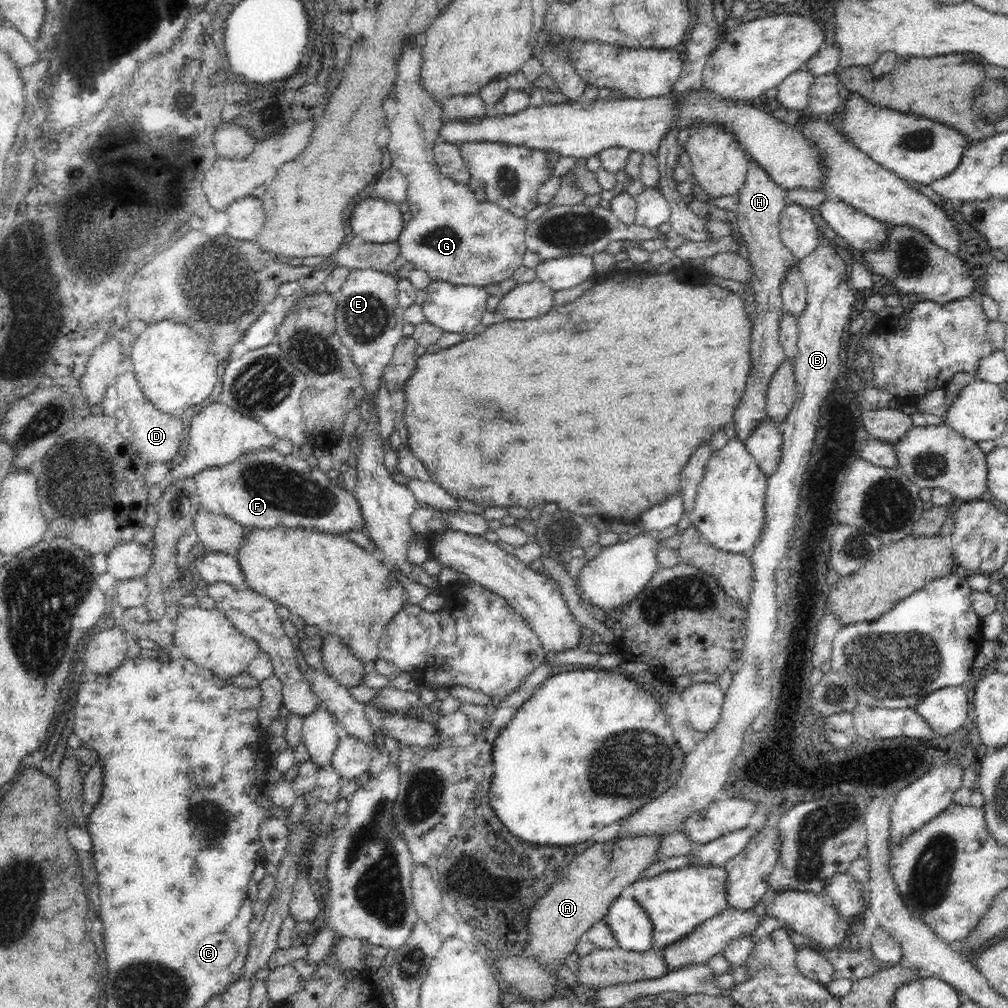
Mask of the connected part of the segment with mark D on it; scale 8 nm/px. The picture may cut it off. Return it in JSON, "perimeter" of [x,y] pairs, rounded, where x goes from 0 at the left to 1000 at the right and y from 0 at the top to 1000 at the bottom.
{"perimeter":[[[133,368],[121,370],[114,378],[118,403],[114,409],[116,427],[139,449],[146,460],[166,459],[175,450],[181,449],[185,427],[173,411],[161,410],[145,395],[134,374]]]}

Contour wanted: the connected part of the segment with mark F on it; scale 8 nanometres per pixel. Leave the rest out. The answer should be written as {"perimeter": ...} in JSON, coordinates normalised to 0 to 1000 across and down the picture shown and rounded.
{"perimeter":[[[271,444],[248,447],[219,463],[200,465],[191,472],[191,476],[199,502],[204,507],[224,512],[240,523],[266,526],[282,522],[340,532],[346,527],[361,524],[357,499],[351,490],[332,480],[324,470],[310,464],[304,455],[294,449],[280,451]]]}

